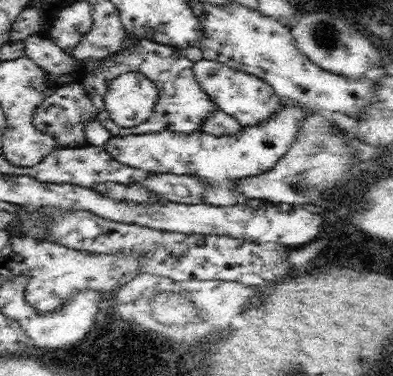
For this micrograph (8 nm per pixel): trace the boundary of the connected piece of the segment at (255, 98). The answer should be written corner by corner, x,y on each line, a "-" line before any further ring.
206,59
195,62
195,73
204,90
214,96
221,110
233,116
245,128
262,127
283,111
280,97
273,91
272,85
262,79
228,68
218,61

